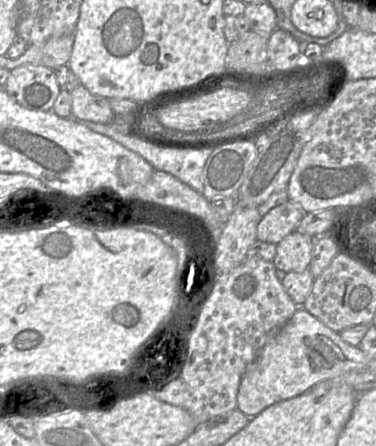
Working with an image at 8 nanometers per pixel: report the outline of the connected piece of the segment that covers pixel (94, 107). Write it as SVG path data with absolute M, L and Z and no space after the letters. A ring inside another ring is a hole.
M79 84L70 95L71 115L74 118L101 124L111 123L114 112L111 109L108 99L92 95L81 84Z

